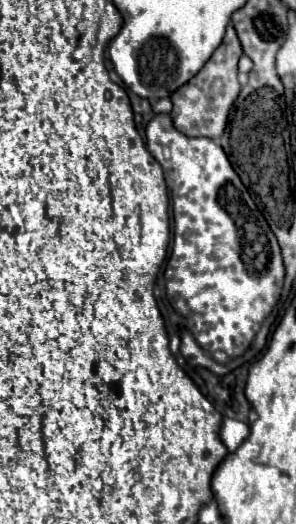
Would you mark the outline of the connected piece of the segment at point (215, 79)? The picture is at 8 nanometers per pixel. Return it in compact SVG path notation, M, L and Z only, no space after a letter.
M232 24L226 28L226 36L218 50L212 54L212 58L206 62L206 66L184 86L180 86L172 94L172 118L174 126L186 134L186 136L208 136L218 140L220 134L224 134L226 124L228 124L228 114L234 104L234 100L240 94L240 84L238 84L238 60L242 56L242 46L236 36L236 30Z

